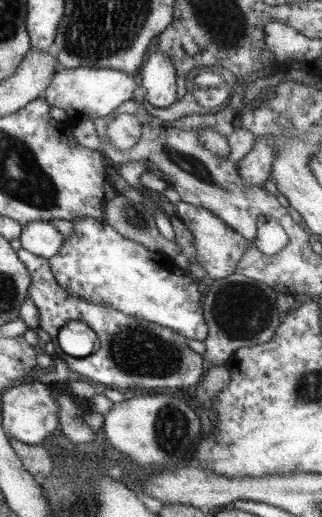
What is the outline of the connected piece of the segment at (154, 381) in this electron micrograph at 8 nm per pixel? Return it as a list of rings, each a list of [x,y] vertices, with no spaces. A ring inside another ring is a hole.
[[[23,247],[16,253],[31,275],[28,297],[33,300],[39,311],[38,330],[46,339],[52,341],[56,346],[56,356],[63,358],[70,370],[79,372],[98,388],[112,387],[119,391],[127,390],[127,386],[137,388],[137,384],[139,388],[185,390],[200,382],[201,376],[205,374],[207,360],[187,346],[186,336],[155,322],[121,313],[111,305],[99,305],[99,303],[91,303],[87,299],[75,297],[67,293],[67,289],[63,289],[55,280],[48,258],[35,256]],[[71,320],[85,321],[99,336],[100,346],[93,354],[89,354],[86,360],[65,354],[57,344],[59,330]]]

